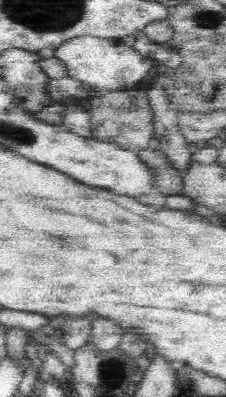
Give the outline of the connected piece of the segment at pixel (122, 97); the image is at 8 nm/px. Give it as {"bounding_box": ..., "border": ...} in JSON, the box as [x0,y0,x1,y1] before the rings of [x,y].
{"bounding_box":[89,88,154,148],"border":[[[126,88],[124,90],[108,90],[99,94],[100,103],[98,107],[89,111],[90,123],[92,131],[97,134],[96,139],[108,140],[116,142],[127,148],[144,148],[148,146],[148,142],[154,136],[153,133],[153,113],[148,102],[145,90]]]}

